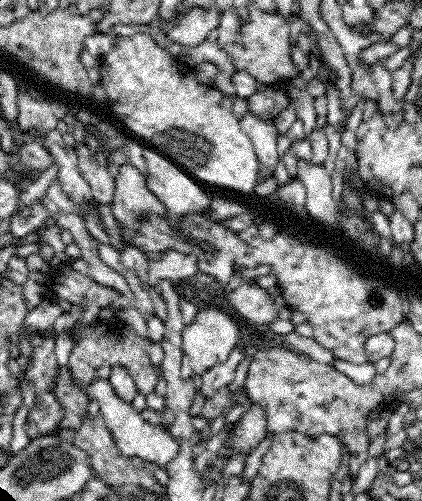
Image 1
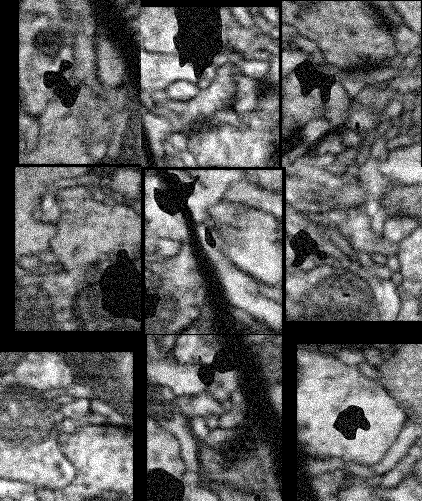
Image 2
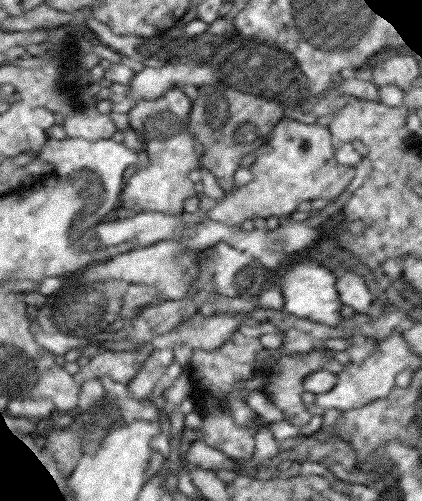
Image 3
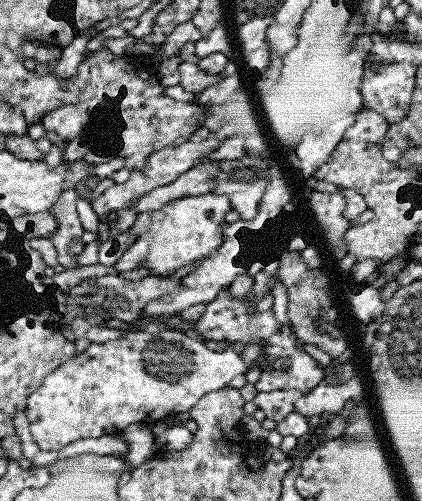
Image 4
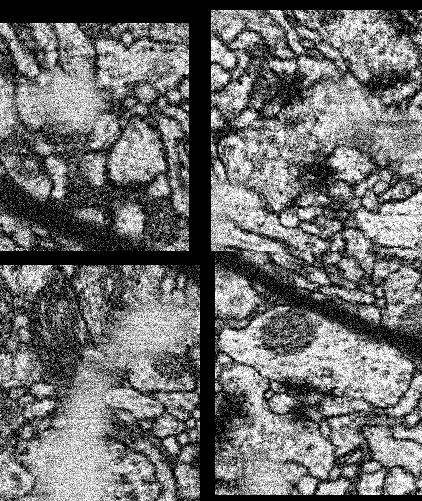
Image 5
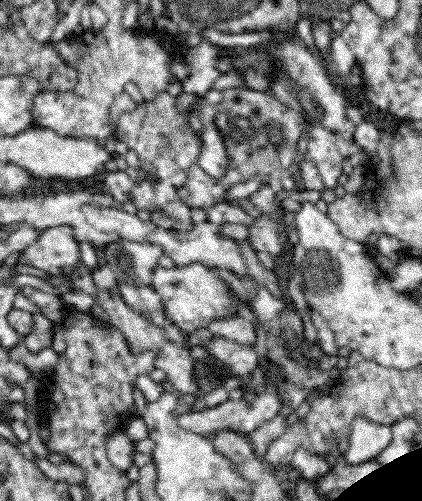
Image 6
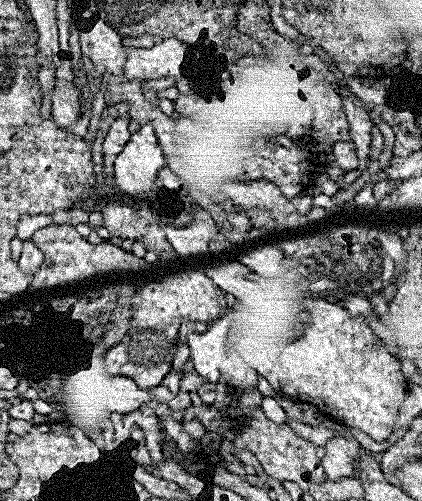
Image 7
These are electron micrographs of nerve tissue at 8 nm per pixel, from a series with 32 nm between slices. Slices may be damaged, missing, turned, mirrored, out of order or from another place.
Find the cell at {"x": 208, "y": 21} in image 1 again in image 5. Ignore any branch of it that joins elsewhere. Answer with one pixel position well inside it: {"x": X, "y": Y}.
{"x": 345, "y": 428}

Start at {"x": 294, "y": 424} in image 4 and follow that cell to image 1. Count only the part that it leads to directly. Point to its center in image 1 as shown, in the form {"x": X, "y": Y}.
{"x": 319, "y": 151}

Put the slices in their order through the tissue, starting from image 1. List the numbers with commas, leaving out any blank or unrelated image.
1, 7, 3, 2, 5, 4, 6

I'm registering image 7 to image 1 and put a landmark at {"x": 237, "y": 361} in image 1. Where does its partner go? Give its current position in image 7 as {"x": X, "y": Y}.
{"x": 105, "y": 164}

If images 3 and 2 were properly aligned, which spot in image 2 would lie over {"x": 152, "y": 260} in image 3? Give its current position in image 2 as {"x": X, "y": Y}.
{"x": 264, "y": 263}

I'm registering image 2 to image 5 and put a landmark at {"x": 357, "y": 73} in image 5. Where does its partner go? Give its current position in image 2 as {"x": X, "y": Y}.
{"x": 334, "y": 62}

